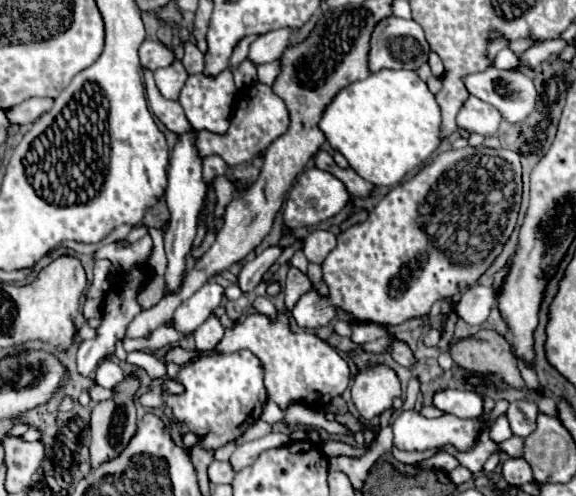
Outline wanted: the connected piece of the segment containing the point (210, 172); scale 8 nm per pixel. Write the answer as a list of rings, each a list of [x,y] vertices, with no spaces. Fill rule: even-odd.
[[[219,156],[203,158],[203,180],[205,182],[211,182],[215,176],[225,174],[225,170],[227,170],[227,164],[223,162],[223,158]]]

